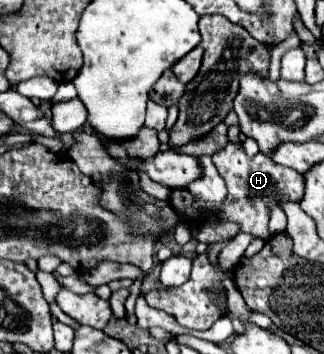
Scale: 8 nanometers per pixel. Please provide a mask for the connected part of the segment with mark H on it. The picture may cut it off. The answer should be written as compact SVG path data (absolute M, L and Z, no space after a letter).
M227 142L223 148L219 148L213 154L213 162L229 188L225 202L215 212L197 208L195 198L189 194L187 188L171 188L169 204L191 228L201 224L217 226L221 222L235 222L239 224L239 232L249 232L253 236L267 240L271 236L267 224L269 224L269 214L273 206L279 206L283 202L299 202L303 198L303 176L299 172L287 166L279 166L263 152L255 156L247 156L243 142Z

